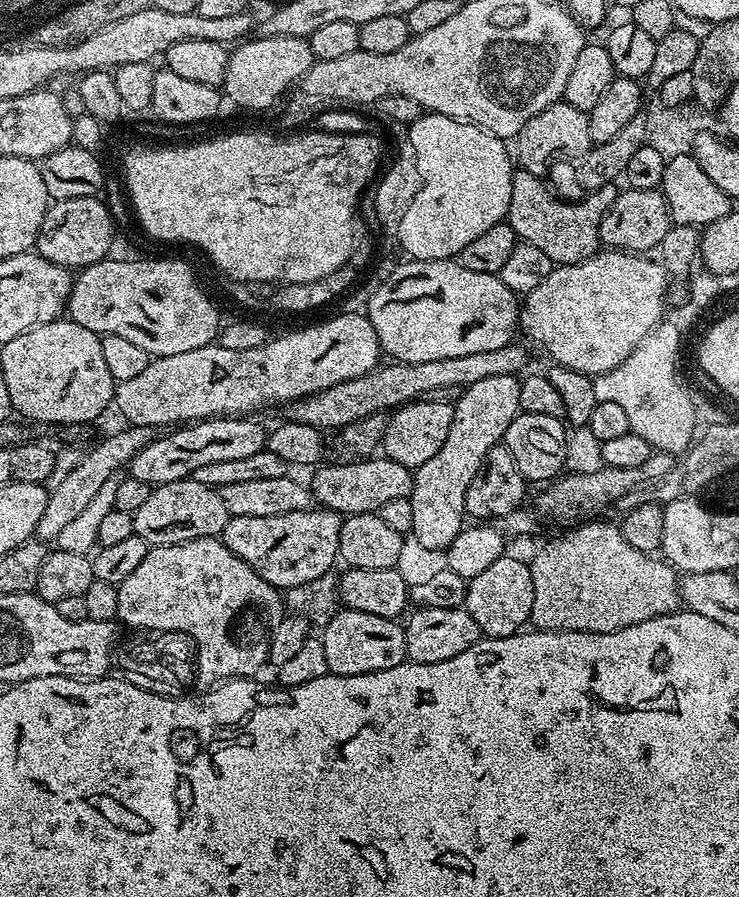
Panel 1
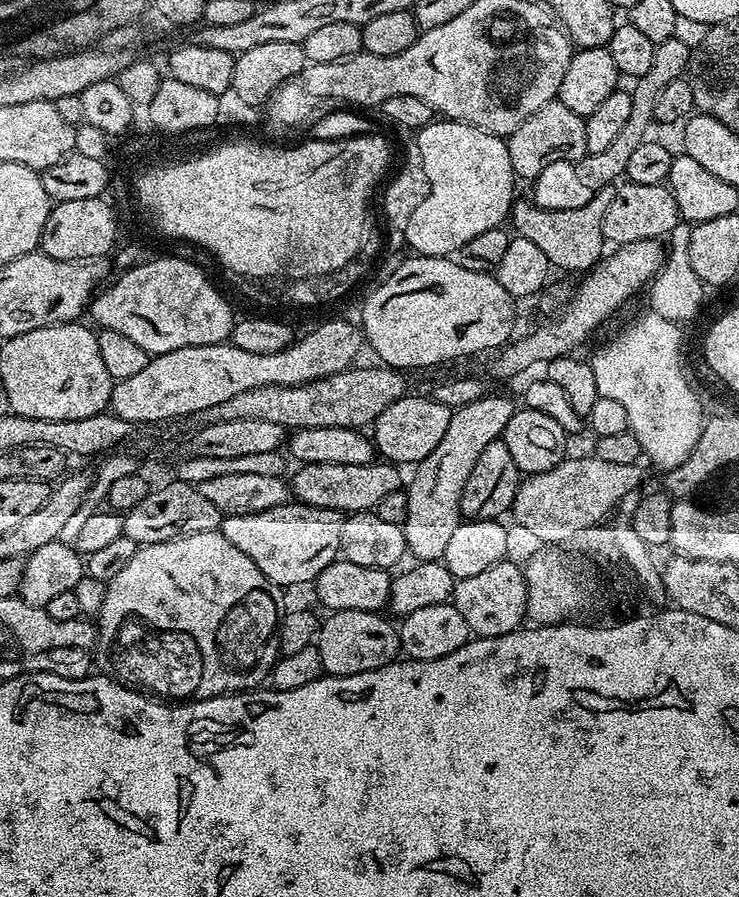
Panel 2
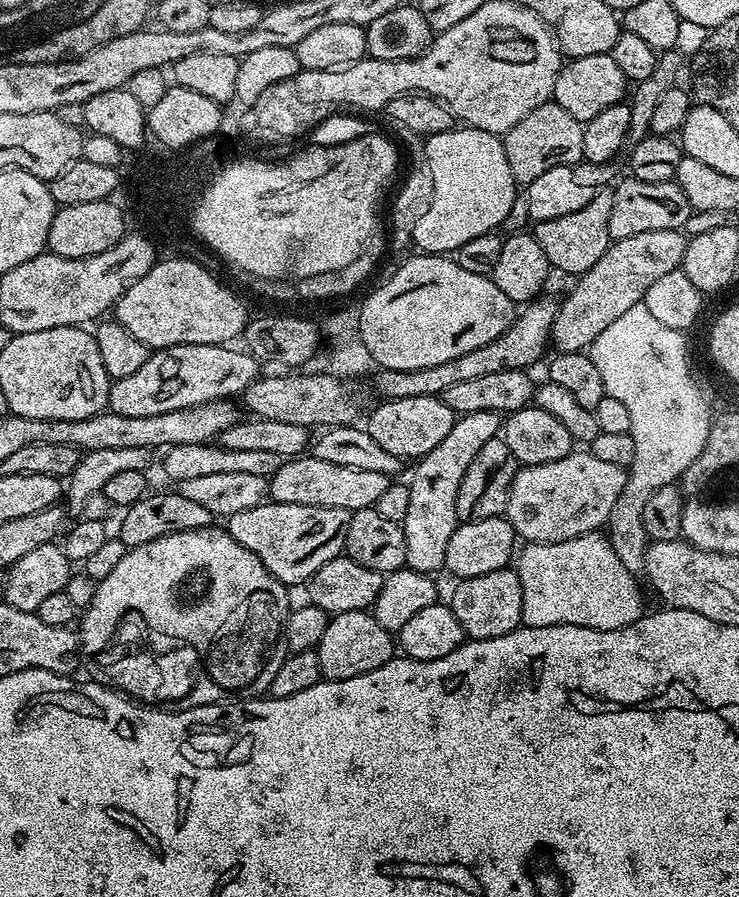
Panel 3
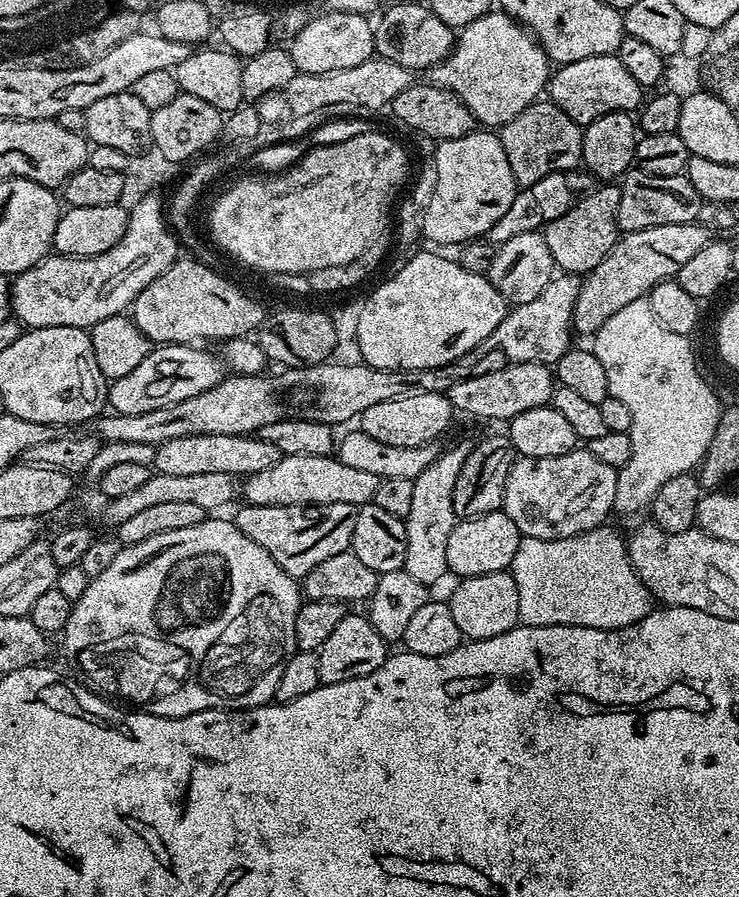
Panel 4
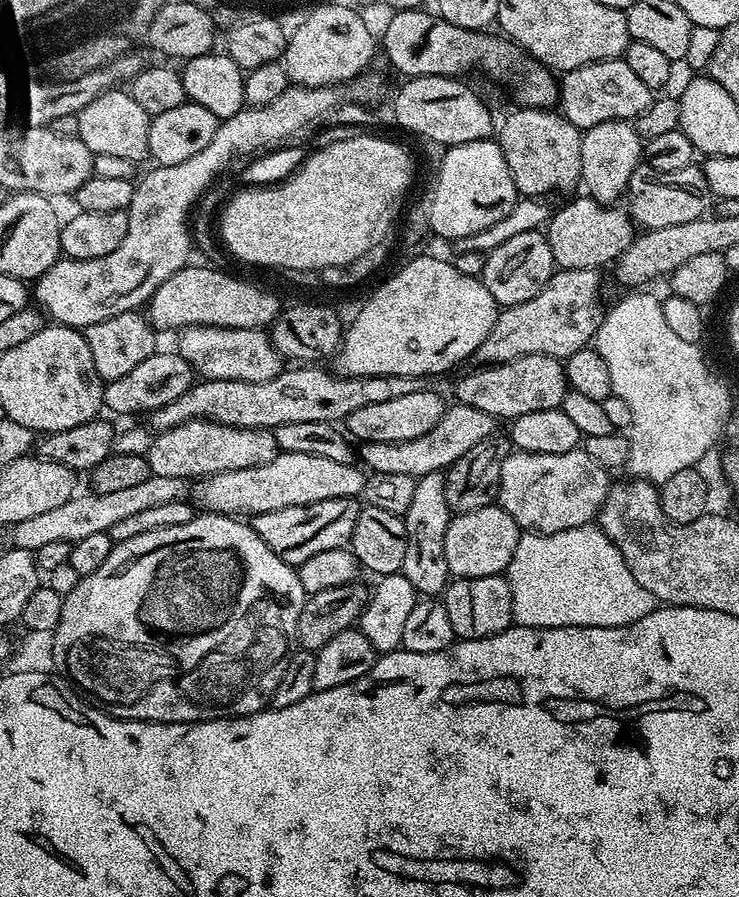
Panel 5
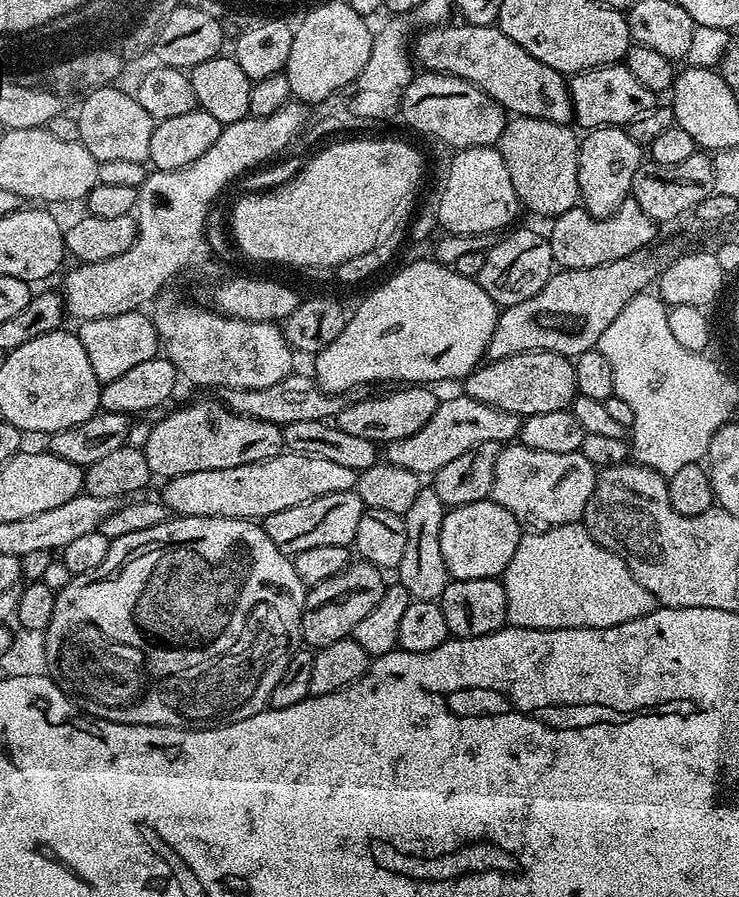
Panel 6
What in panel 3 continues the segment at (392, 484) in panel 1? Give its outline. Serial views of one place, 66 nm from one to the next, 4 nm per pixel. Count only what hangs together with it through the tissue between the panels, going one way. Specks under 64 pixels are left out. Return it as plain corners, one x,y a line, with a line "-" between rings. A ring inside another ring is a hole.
301,454
281,463
279,470
268,480
268,494
278,504
345,508
354,513
376,505
389,482
390,477
378,474
378,470
354,470
354,466
334,466
334,462
322,462
311,454

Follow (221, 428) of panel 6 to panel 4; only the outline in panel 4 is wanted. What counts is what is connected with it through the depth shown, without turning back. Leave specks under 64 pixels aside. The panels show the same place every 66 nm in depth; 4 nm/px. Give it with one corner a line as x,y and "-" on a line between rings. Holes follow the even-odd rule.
194,434
174,438
159,445
156,450
154,468
162,474
230,474
237,478
253,476
258,470
274,466
281,458
274,442
261,440
259,435
231,436
230,434

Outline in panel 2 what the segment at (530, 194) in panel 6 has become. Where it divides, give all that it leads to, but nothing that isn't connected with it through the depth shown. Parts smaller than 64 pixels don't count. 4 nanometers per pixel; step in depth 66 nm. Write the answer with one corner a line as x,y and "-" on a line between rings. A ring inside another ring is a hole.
559,98
546,102
546,106
542,106
542,110
534,110
534,114
530,114
530,118
526,118
526,122
522,122
522,126
518,126
518,130
514,130
511,136
507,137
506,143
510,150
510,166
516,172
517,177
521,181
535,181
538,174
542,174
542,170
546,170
546,166
550,166
550,162
580,162
583,156
589,155
586,146
586,126
584,125
585,117
574,114
574,110
562,106

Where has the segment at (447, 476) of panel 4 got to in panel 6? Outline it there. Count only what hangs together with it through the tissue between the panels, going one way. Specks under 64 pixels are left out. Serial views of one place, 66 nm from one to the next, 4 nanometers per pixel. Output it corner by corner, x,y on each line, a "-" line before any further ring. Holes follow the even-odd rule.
430,486
421,487
414,506
404,513
406,522
406,554
402,554
402,562
398,569
398,582
408,591
412,600
439,601
440,595
446,590
450,579
448,567
442,558
442,518
445,506
438,494

